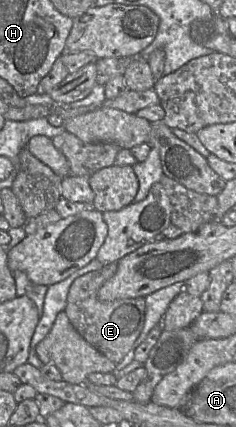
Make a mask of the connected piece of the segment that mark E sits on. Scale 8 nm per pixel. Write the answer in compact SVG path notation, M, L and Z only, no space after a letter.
M117 263L77 278L69 288L65 313L78 333L116 365L121 362L139 337L145 323L145 297L103 302L98 299L101 286L117 272Z

